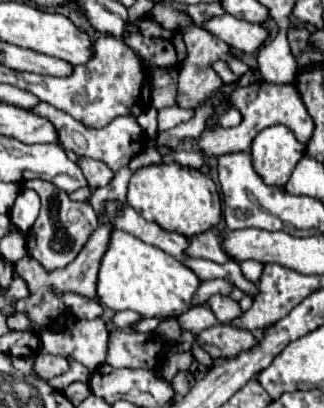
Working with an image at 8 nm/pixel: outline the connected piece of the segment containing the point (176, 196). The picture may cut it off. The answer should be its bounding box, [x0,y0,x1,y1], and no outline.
[127,162,221,238]

